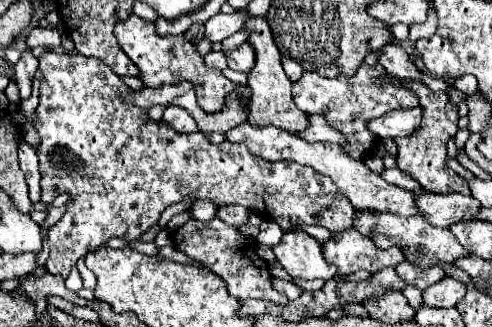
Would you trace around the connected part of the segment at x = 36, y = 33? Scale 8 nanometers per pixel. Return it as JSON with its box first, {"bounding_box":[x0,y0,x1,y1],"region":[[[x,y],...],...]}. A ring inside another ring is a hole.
{"bounding_box":[26,28,60,48],"region":[[[32,28],[26,34],[26,46],[36,48],[36,46],[58,46],[60,44],[60,30],[56,28]]]}

